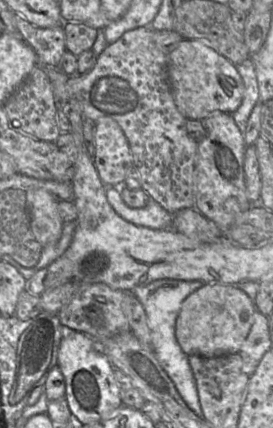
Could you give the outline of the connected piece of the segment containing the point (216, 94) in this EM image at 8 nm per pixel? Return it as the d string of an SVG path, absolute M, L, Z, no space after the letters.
M181 40L167 56L167 70L174 102L186 119L203 120L215 112L232 114L242 102L244 85L236 66L199 40Z

